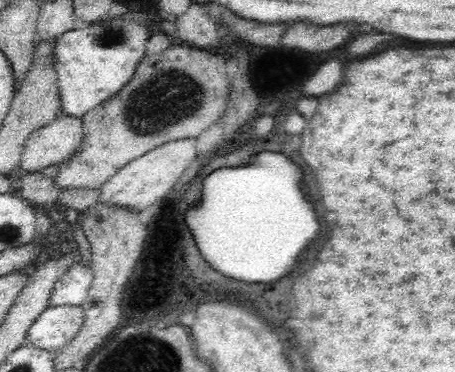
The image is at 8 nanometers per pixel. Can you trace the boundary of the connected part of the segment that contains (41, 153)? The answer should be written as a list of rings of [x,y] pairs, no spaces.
[[[57,116],[49,124],[32,131],[28,136],[22,150],[19,167],[32,172],[41,172],[48,167],[59,165],[62,160],[67,160],[77,148],[78,142],[82,139],[82,120],[78,117]]]

